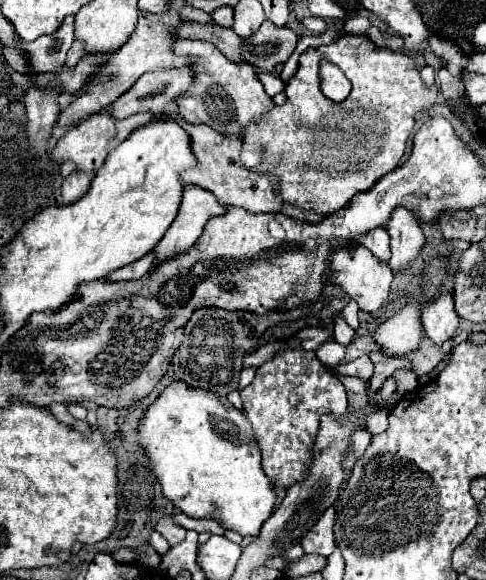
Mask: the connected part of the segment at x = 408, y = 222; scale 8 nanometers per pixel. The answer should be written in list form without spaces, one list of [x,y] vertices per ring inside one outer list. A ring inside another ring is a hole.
[[[397,207],[391,213],[387,233],[391,237],[389,267],[393,269],[393,275],[405,273],[413,265],[413,261],[421,255],[421,249],[425,245],[423,231],[415,217],[411,215],[411,211]]]

